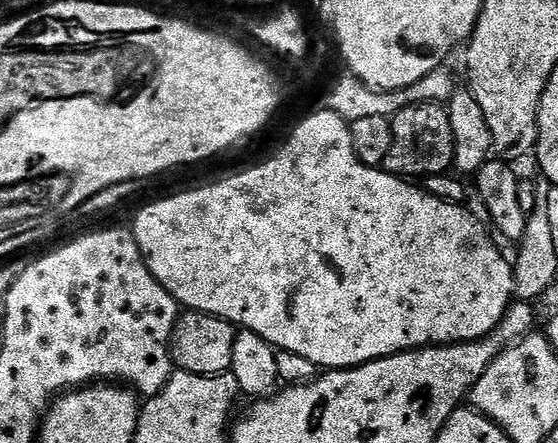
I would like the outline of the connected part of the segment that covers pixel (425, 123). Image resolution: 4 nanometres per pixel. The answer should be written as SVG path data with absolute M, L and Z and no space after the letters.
M411 103L391 116L394 129L394 146L386 157L383 170L391 175L424 181L427 175L440 175L454 167L454 129L450 129L447 106L439 103Z

